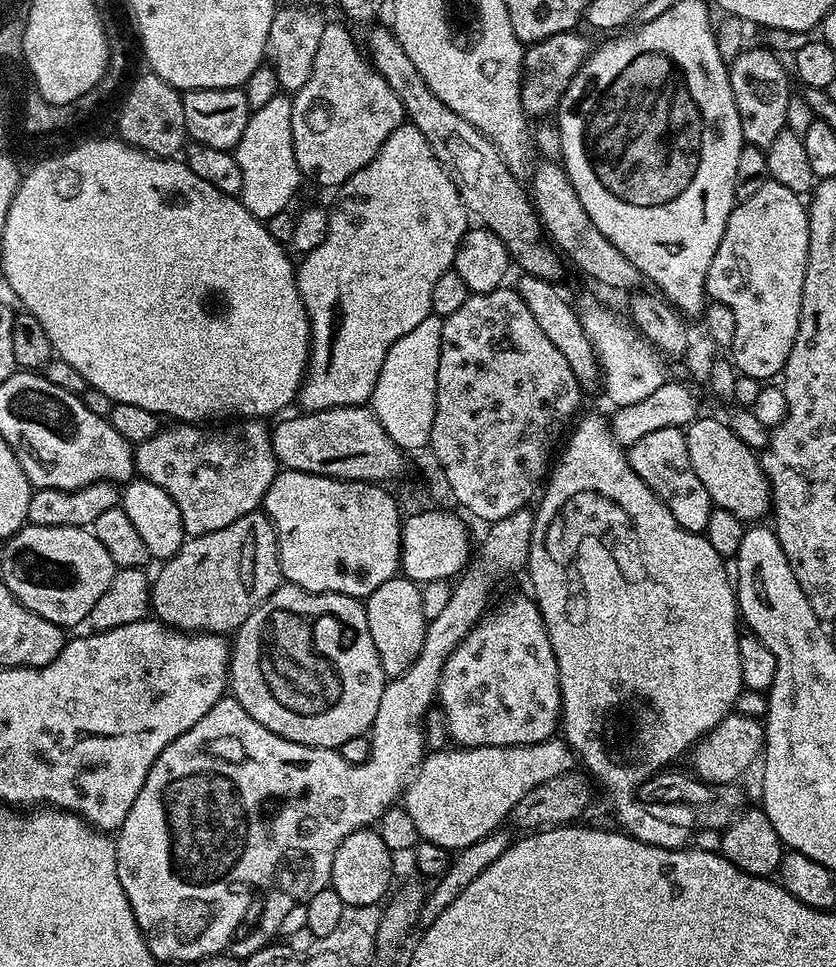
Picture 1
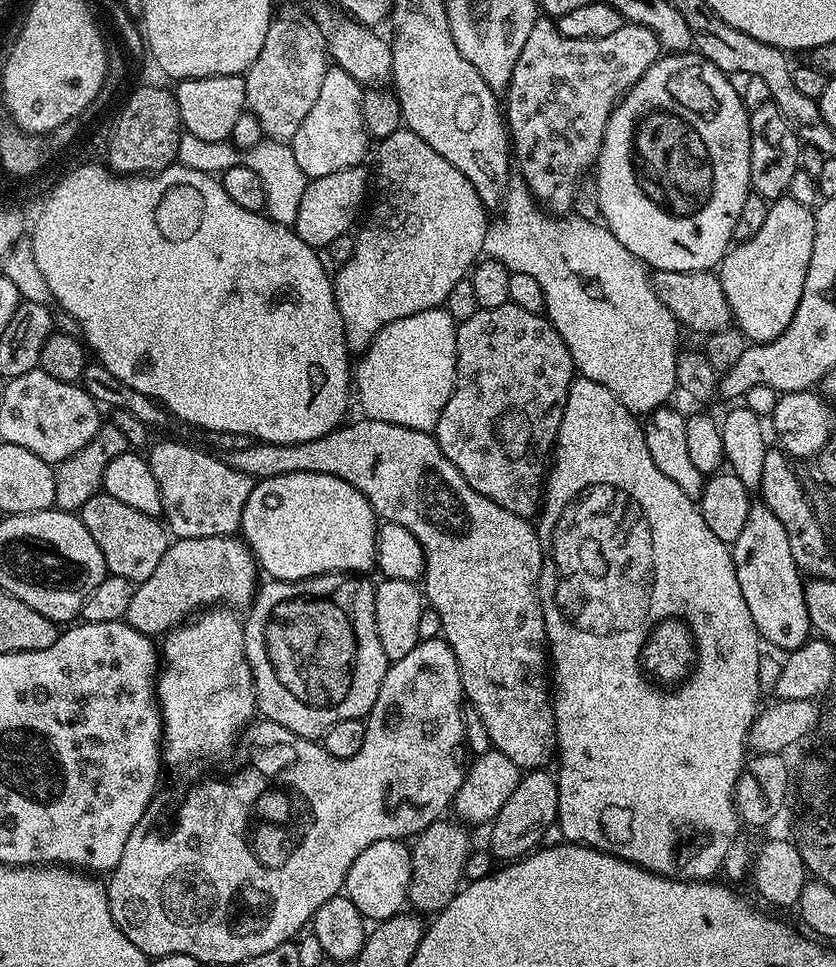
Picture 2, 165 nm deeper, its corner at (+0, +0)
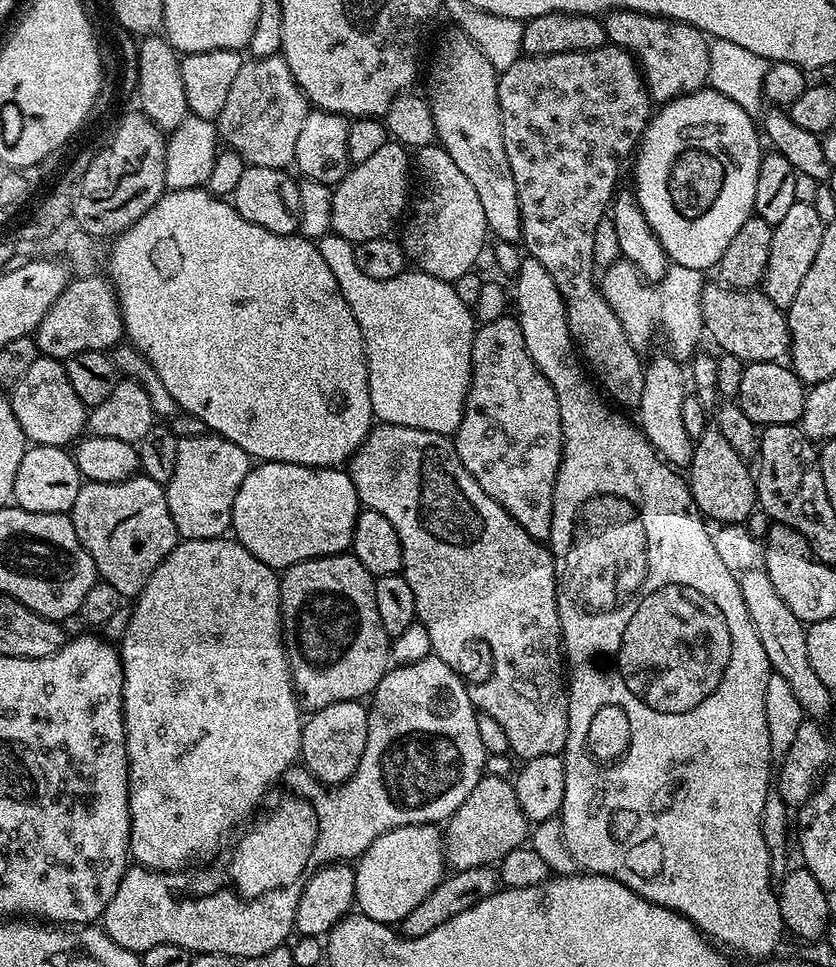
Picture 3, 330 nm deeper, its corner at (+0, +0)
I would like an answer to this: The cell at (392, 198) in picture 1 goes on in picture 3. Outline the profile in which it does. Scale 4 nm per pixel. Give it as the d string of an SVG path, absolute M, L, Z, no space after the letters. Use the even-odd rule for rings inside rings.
M435 143L415 153L414 195L407 220L402 243L404 251L410 254L411 263L419 271L449 282L475 269L475 258L490 236L485 211L473 183L458 170L447 150Z

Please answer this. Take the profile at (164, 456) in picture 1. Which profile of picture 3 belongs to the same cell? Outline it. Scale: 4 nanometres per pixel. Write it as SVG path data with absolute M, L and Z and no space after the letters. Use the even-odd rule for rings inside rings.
M205 434L180 437L174 474L168 479L164 490L170 506L170 518L174 518L180 540L218 538L231 529L234 498L238 498L238 490L249 467L250 457L246 450L225 436Z

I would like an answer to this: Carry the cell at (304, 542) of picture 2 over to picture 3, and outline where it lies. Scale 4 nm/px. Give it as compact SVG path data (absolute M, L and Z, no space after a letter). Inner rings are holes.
M266 460L249 467L238 498L234 498L231 531L258 562L283 570L299 560L347 553L361 511L356 487L347 471L336 466L308 468L305 464Z

